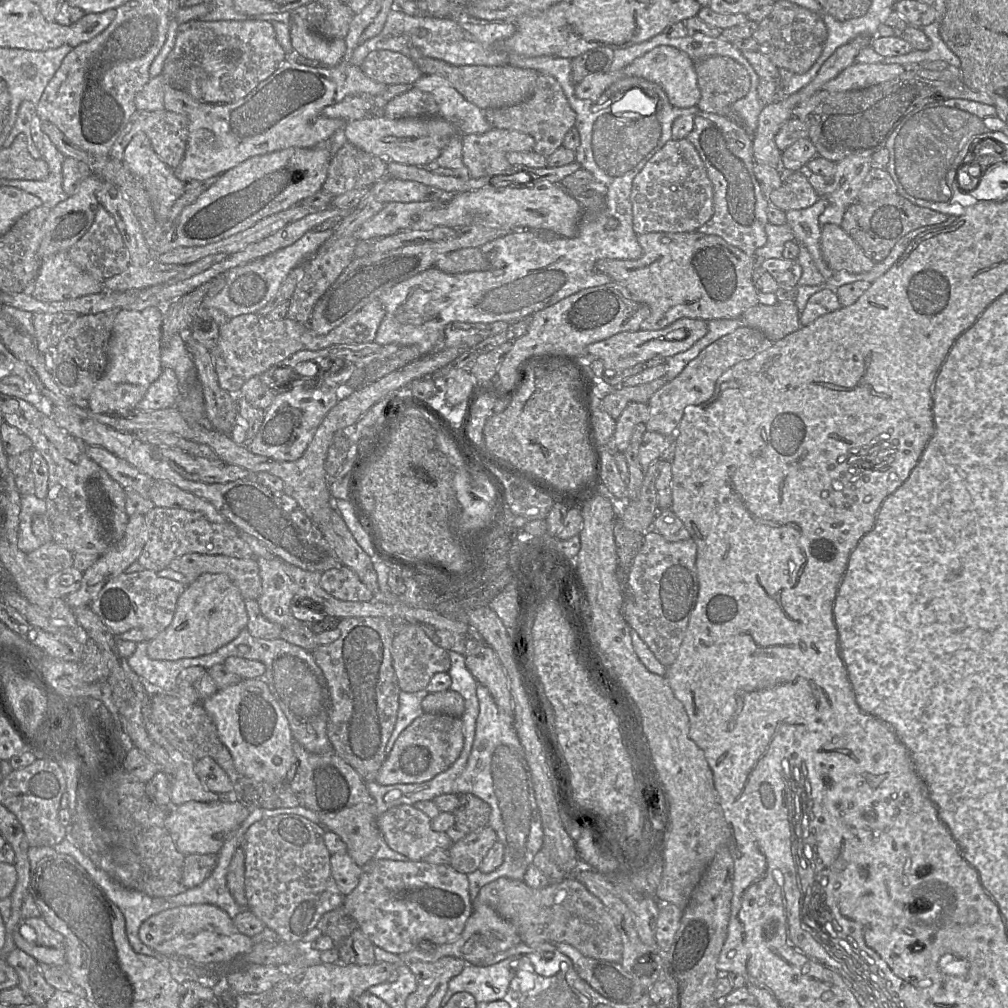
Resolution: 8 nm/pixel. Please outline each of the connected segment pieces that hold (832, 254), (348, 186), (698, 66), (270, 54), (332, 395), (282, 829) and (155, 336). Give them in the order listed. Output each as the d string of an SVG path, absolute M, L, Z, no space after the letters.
M828 223L821 226L820 247L824 261L832 270L859 274L869 272L875 266L840 225Z
M346 143L331 157L321 190L337 197L348 191L370 187L386 177L388 162Z
M709 56L694 62L697 84L701 93L697 104L699 111L717 114L742 125L742 119L733 111L732 105L743 98L750 88L750 77L746 69L728 56Z
M254 18L241 21L192 20L179 25L174 48L165 61L162 75L171 87L188 93L199 102L209 104L232 103L246 97L262 81L270 77L287 57L276 39L273 23L270 21Z
M310 363L303 366L304 378L292 373L291 387L293 388L276 395L265 410L261 428L252 441L245 445L250 452L278 461L296 461L303 455L322 420L339 401L336 388L326 385L305 386L305 379L313 379L318 372L316 366Z
M283 814L260 820L249 827L240 847L245 852L245 896L248 908L266 928L277 933L286 943L302 945L302 940L320 918L331 910L343 907L346 895L338 888L331 873L331 853L325 844L327 829L305 817Z
M158 306L141 311L119 310L114 320L112 335L108 344L106 370L88 398L88 407L93 413L105 414L135 410L150 385L160 376L163 370L161 364L163 315L164 307Z

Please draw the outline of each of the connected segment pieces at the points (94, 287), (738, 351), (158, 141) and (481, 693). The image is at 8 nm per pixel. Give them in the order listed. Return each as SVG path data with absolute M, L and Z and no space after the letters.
M68 251L47 256L41 261L38 275L35 279L35 289L32 297L41 302L64 301L106 291L104 280L97 280L76 266L68 256Z
M740 326L732 333L705 347L677 377L667 382L651 396L647 403L649 418L645 423L646 430L673 437L687 406L700 405L708 401L714 394L716 381L726 370L741 361L753 358L771 347L772 344L773 342L761 331Z
M165 109L153 112L137 110L113 144L109 156L116 160L123 160L125 148L132 138L140 132L147 135L154 152L170 168L175 169L180 165L185 155L189 135L189 120L185 115Z
M477 686L479 715L476 722L472 751L465 769L453 783L453 794L470 793L489 804L488 825L504 846L504 862L490 873L476 870L467 874L472 906L480 889L500 878L524 880L535 855L542 849L544 833L532 785L531 771L514 727L514 716L507 715L494 701L488 688Z

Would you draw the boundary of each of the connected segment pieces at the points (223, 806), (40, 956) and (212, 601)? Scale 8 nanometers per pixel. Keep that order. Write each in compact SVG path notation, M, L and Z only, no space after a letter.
M217 800L209 803L190 801L173 806L165 820L165 826L176 848L183 855L218 854L228 839L228 834L244 822L251 810L239 801Z
M43 917L21 919L13 932L15 946L38 963L65 967L65 938L51 929Z
M202 574L180 595L171 624L148 642L147 654L152 660L167 661L211 655L235 640L247 624L245 599L233 582L225 574Z

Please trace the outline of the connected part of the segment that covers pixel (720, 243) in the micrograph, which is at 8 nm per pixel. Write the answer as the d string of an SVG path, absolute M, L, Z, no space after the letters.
M648 232L637 235L643 255L636 260L600 259L595 263L596 272L608 275L612 281L623 285L638 301L647 304L651 310L648 318L640 324L640 330L660 330L682 318L742 319L749 308L758 304L752 274L757 265L756 257L750 257L742 250L728 244L717 235L694 232Z

